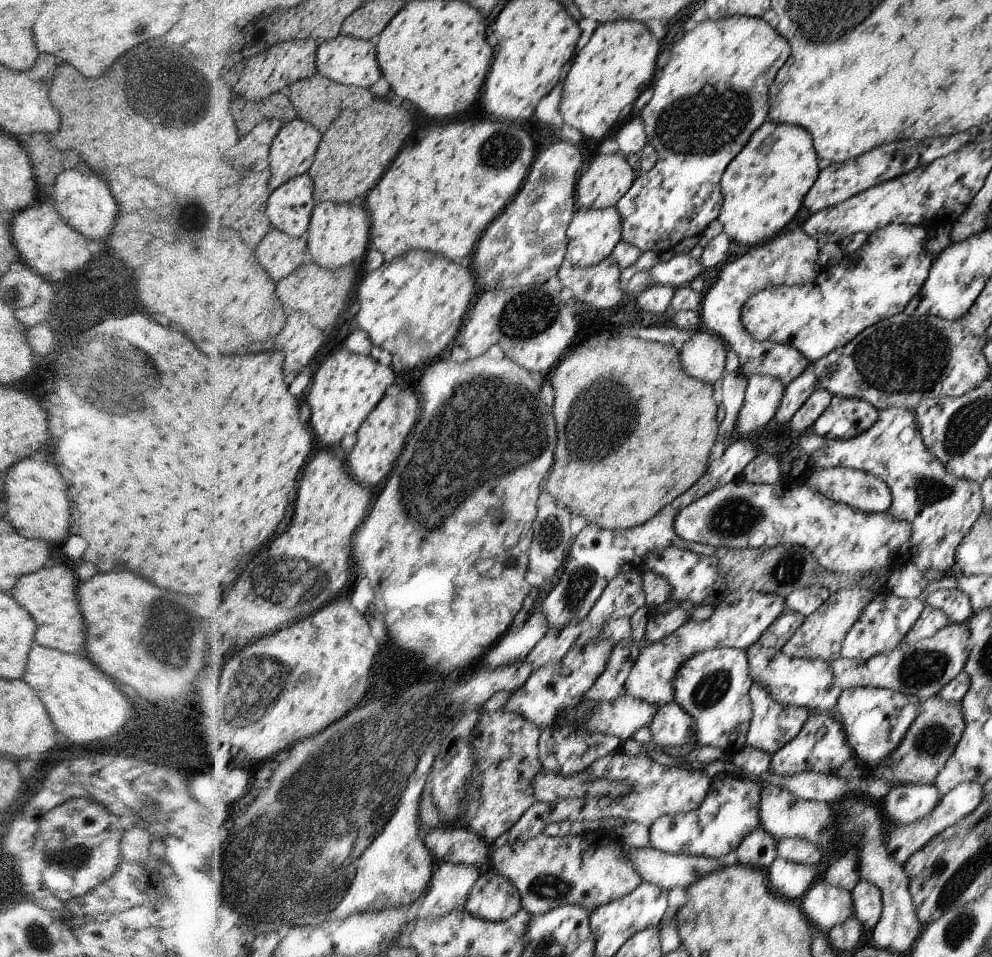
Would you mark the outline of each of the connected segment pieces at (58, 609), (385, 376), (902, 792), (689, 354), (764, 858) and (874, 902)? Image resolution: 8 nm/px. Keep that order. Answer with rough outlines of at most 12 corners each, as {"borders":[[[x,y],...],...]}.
{"borders":[[[68,566],[23,576],[10,595],[36,623],[34,644],[78,653],[87,639]],[[345,347],[305,397],[326,446],[358,434],[396,380]],[[934,784],[896,785],[884,800],[888,823],[908,825],[940,804]],[[699,328],[680,348],[686,374],[713,385],[726,346]],[[763,829],[747,835],[730,860],[768,869],[777,841]],[[861,879],[851,893],[854,917],[866,931],[880,920],[881,891]]]}

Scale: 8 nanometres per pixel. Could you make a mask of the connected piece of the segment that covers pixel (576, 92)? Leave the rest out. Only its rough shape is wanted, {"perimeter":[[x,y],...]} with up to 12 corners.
{"perimeter":[[642,21],[599,24],[562,81],[565,124],[602,140],[649,86]]}

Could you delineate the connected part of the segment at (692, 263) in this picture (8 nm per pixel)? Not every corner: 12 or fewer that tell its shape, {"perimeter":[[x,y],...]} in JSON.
{"perimeter":[[676,254],[650,270],[651,284],[673,288],[702,275],[701,260]]}

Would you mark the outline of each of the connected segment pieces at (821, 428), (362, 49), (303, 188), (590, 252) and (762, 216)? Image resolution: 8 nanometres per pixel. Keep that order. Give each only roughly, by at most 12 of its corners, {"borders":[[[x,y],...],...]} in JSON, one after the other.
{"borders":[[[836,396],[811,430],[851,439],[879,417],[868,401]],[[379,39],[321,42],[319,72],[372,89],[385,76]],[[306,173],[273,191],[275,228],[308,236],[318,205]],[[617,208],[578,209],[572,266],[596,267],[621,240]],[[766,121],[726,167],[718,222],[780,235],[820,166],[802,126]]]}

